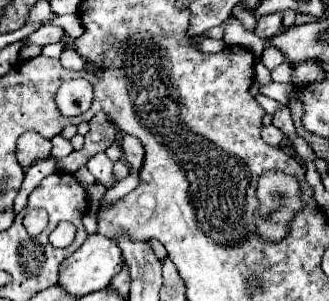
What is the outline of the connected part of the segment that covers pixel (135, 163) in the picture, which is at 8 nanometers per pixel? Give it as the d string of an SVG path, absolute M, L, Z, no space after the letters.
M125 135L123 143L121 143L121 149L123 149L123 157L129 163L129 167L133 171L139 171L143 167L143 155L145 155L145 149L143 149L141 141L137 137Z

